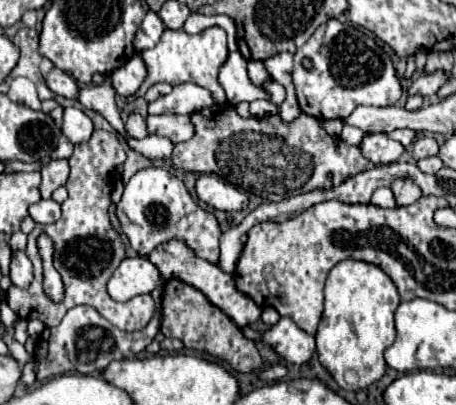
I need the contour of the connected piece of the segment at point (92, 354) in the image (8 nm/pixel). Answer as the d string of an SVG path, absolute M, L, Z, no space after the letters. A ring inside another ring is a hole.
M163 283L151 293L155 299L155 315L143 331L127 333L111 325L99 311L87 305L77 305L67 311L63 321L57 327L47 327L35 347L35 361L37 361L37 379L51 379L65 373L83 373L83 375L99 375L103 369L109 367L111 361L133 359L155 339L161 327L161 297L163 297ZM45 343L47 343L47 357L45 357Z

